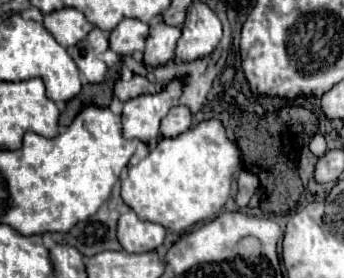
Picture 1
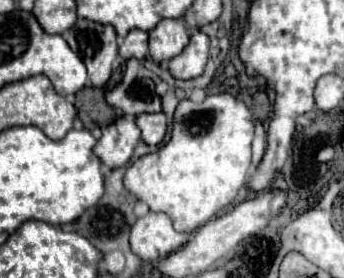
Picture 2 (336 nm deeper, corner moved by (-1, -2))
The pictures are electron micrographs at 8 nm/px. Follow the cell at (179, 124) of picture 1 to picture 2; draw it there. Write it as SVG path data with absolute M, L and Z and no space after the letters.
M142 113L136 117L136 125L140 129L142 141L156 147L162 143L166 133L166 117L164 113Z

